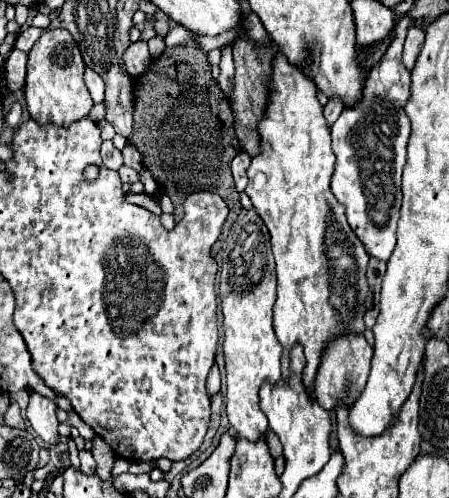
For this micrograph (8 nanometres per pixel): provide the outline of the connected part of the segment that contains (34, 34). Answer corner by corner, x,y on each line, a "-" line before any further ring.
27,27
27,29
23,29
23,31
19,33
19,37
17,37
15,47
21,49
21,51
29,51
29,49
35,45
35,41
39,39
41,31
45,31
45,29
39,29
39,27

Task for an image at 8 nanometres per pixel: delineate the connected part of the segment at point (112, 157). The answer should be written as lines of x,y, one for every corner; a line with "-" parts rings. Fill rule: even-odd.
103,141
103,145
101,145
101,157
103,157
103,165
105,165
107,169
117,171
117,169
123,165
123,155
121,155
121,151
113,145
113,141

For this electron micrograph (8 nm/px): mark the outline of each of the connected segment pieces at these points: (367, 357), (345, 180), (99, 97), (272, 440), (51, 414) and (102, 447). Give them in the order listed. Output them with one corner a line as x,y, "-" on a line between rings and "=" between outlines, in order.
349,333
345,337
337,337
335,341
331,341
329,347
325,349
319,373
315,377
317,403
321,403
323,409
335,409
339,401
343,401
345,405
353,405
365,387
371,367
371,357
373,357
373,347
365,341
363,335
=
397,13
395,39
385,51
385,57
381,57
379,65
371,69
363,101
357,107
343,109
341,117
331,127
333,153
337,155
331,191
339,203
345,205
347,221
365,245
367,253
381,261
389,261
395,249
395,231
401,209
401,173
407,161
407,141
411,129
409,117
403,109
411,97
411,73
403,67
401,58
405,33
413,25
415,21
409,13
=
89,65
85,67
85,85
87,85
87,89
89,89
95,103
103,101
103,97
105,97
105,81
=
267,431
267,433
265,433
265,441
267,441
267,445
269,445
269,453
271,453
271,457
273,457
273,459
281,457
283,449
281,449
281,443
279,443
279,439
275,437
275,433
=
31,393
31,401
27,407
27,419
35,433
47,441
57,443
59,441
59,419
57,419
57,403
49,401
49,397
41,397
39,393
=
97,435
93,439
93,457
97,461
97,475
103,479
103,481
111,481
111,469
113,469
113,449

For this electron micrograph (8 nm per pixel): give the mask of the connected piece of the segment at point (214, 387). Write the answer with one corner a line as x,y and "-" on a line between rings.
215,365
215,367
209,371
209,377
207,377
207,393
209,393
209,397
217,395
219,389
221,389
221,377
219,377
219,369
217,369
217,365

